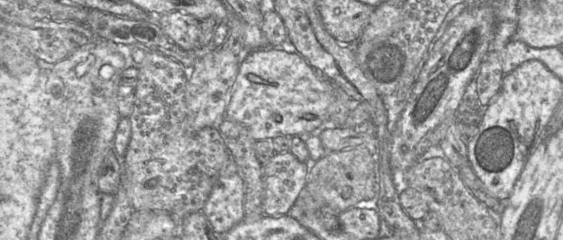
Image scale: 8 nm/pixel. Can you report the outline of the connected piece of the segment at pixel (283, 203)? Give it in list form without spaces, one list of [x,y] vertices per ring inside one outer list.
[[[291,152],[276,153],[263,164],[264,215],[288,214],[306,185],[309,170],[310,162],[298,160]]]

